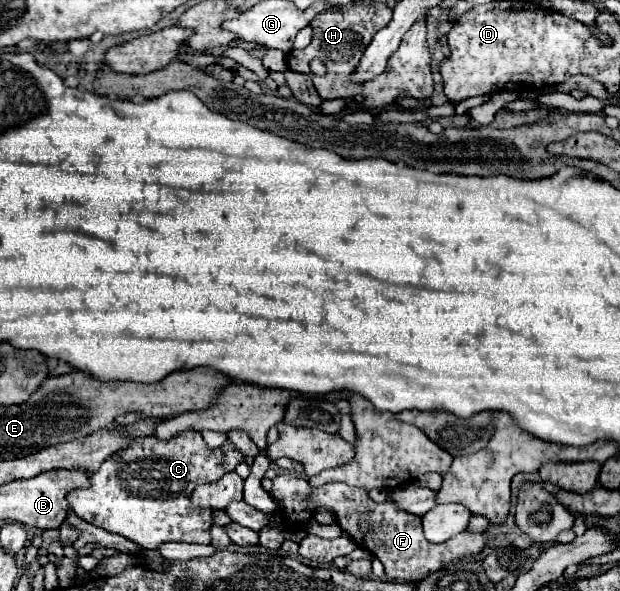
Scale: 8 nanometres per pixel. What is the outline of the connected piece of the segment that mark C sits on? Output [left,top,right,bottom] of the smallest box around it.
[67,431,243,549]

